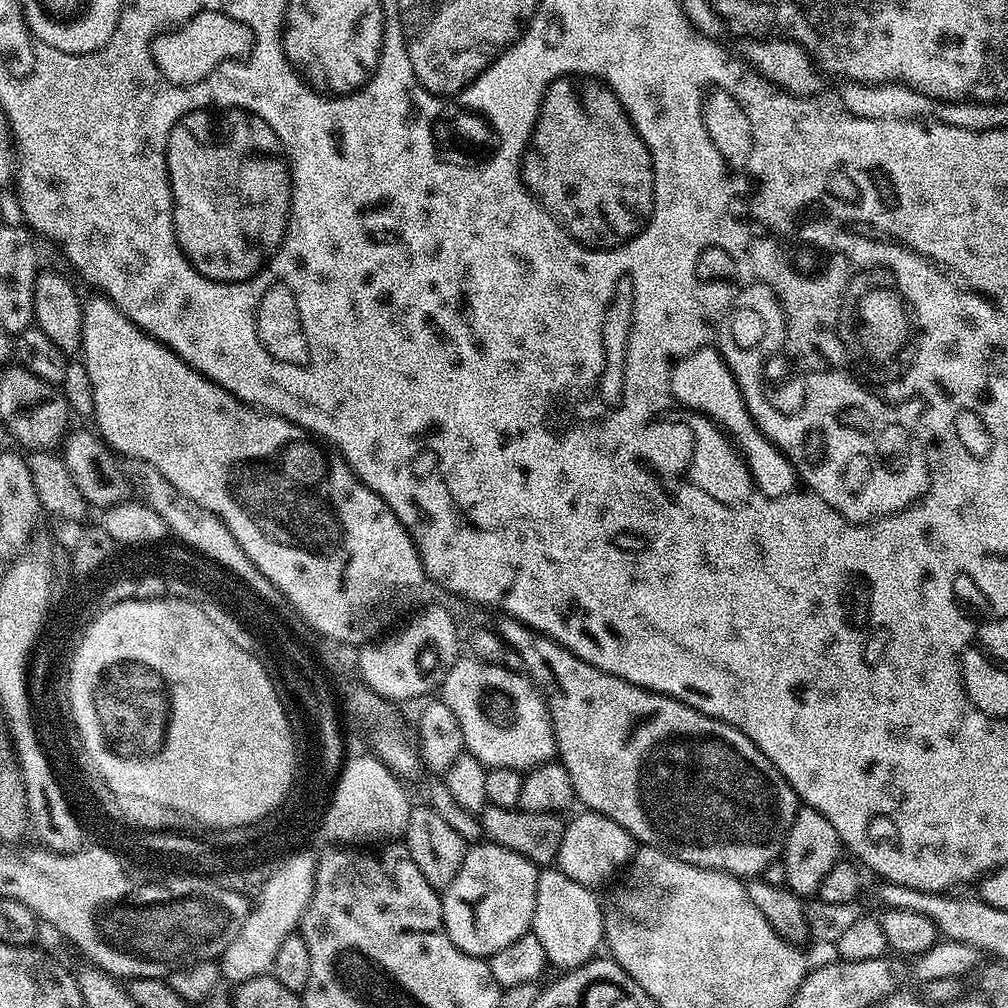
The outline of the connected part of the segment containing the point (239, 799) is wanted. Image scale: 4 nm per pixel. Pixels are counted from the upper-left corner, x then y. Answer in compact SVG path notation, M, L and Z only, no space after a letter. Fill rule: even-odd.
M123 600L97 614L76 641L68 675L68 705L72 711L72 721L76 724L76 733L80 736L83 755L96 767L105 786L116 796L133 796L136 800L156 804L157 809L174 807L175 810L189 813L197 825L205 824L208 828L227 830L245 828L248 824L272 815L291 790L296 774L295 739L292 737L291 722L287 720L286 710L275 693L274 684L258 658L235 645L189 600Z

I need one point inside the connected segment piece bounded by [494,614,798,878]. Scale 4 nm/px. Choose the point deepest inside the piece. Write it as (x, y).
(677, 780)

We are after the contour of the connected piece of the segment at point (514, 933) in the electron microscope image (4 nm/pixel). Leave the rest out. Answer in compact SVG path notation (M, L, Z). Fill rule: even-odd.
M473 843L465 851L454 882L442 892L444 925L454 946L471 956L487 958L510 942L518 942L532 926L537 875L537 865L522 854L514 854L506 846Z

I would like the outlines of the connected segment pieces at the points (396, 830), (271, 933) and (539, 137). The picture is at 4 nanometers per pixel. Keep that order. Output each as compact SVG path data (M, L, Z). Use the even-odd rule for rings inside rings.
M375 755L356 756L341 767L334 791L330 796L328 810L322 821L322 833L336 846L380 846L385 842L401 839L408 825L413 805L408 804L408 792L403 788L401 777L396 776L385 766L384 761Z
M308 850L297 851L269 875L265 884L260 885L255 897L257 900L251 905L246 922L242 922L242 930L238 930L234 942L230 942L230 946L226 946L226 950L218 958L220 975L227 983L229 980L229 985L235 986L250 978L271 973L274 957L282 947L282 941L301 927L304 911L308 909L314 890L316 862L317 857L311 856Z
M573 74L571 76L560 76L549 84L548 89L544 91L544 100L540 104L540 113L536 119L536 125L532 131L532 139L528 142L528 148L524 152L522 161L522 175L524 185L538 203L552 213L559 220L564 231L572 237L578 244L583 244L586 248L595 248L597 250L607 250L610 248L619 248L621 244L627 244L632 237L643 232L652 217L652 203L654 202L654 170L652 169L652 155L642 142L638 130L632 125L632 119L625 112L624 107L620 105L620 100L616 93L608 87L602 80L597 80L595 76L581 76Z

